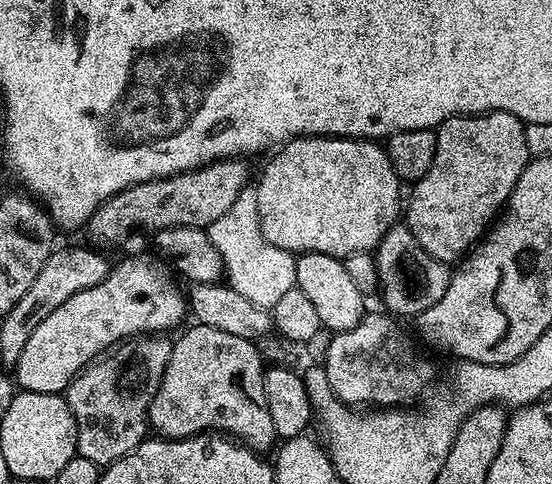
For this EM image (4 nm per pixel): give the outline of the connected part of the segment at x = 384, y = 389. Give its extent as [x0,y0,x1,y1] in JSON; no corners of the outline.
[322,314,436,406]

